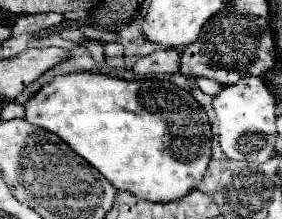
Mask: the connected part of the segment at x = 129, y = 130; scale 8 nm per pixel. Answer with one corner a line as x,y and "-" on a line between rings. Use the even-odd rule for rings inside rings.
100,73
60,75
26,101
26,121
58,135
116,189
130,191
138,199
152,203
170,203
192,193
212,159
212,133
206,133
212,127
206,109
188,91
170,81
122,81
-
198,121
206,121
204,127
198,127

